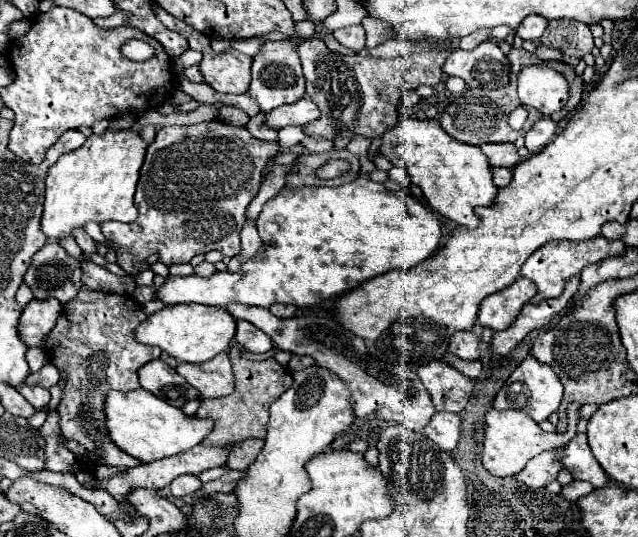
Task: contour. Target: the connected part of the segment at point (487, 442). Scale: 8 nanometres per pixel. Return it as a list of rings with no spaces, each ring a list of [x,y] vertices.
[[[577,402],[569,404],[567,408],[568,428],[565,434],[559,432],[543,432],[539,428],[537,422],[533,422],[525,412],[521,410],[503,410],[497,412],[495,408],[491,408],[485,416],[485,440],[483,440],[483,466],[493,474],[493,476],[515,476],[517,472],[521,472],[527,464],[527,460],[531,460],[533,456],[545,452],[545,450],[553,450],[559,446],[565,446],[573,436],[576,435],[577,424],[579,422],[579,409],[581,405]]]

